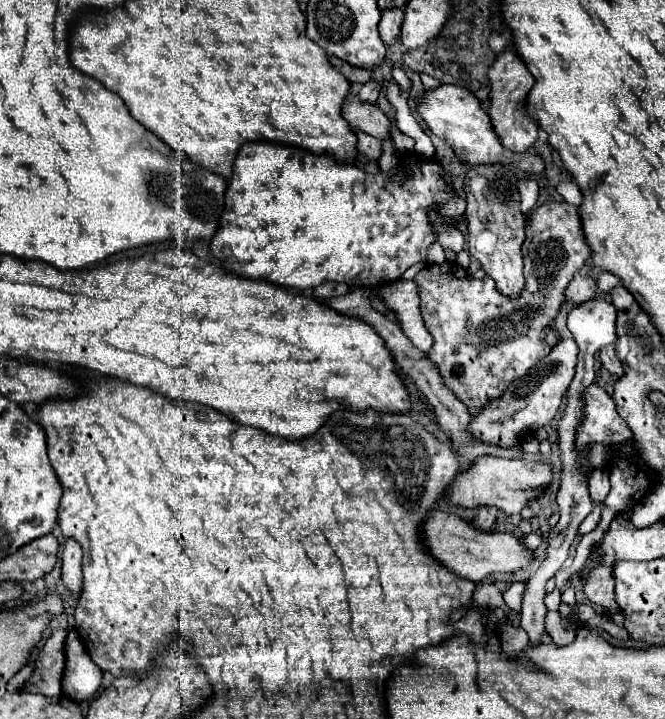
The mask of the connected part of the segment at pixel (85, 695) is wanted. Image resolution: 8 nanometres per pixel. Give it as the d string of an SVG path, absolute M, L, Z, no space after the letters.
M69 631L67 637L67 665L63 677L63 693L73 701L87 701L101 685L101 669L91 661L77 631Z

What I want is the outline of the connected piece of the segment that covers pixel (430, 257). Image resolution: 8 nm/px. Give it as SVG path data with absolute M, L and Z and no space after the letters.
M435 242L428 249L427 254L427 264L429 263L443 263L446 261L445 252L443 247L439 245L438 242Z

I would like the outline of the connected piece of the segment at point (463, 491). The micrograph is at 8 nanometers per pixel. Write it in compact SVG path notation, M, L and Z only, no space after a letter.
M481 457L477 459L469 471L457 475L455 485L451 485L449 501L461 507L483 507L493 505L507 515L521 513L531 501L535 501L551 483L553 469L547 461L535 461L533 457L523 459L497 459L497 457Z

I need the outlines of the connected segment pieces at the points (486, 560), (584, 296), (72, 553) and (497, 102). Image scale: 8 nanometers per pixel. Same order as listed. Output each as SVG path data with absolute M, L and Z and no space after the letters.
M435 509L435 513L427 517L427 525L423 525L423 539L431 549L433 557L439 559L439 563L447 565L447 569L457 573L459 577L467 577L475 583L483 581L487 575L493 573L515 573L517 569L527 567L535 559L533 551L527 549L519 537L509 533L479 531L465 519L461 521L459 515L443 513L439 509Z
M585 267L579 273L575 273L571 285L567 285L565 301L571 305L581 305L583 301L595 299L595 291L597 291L597 285L595 285L593 271L591 267Z
M67 539L63 549L63 563L61 563L61 579L69 591L69 597L79 597L83 589L83 573L81 573L81 547L77 541Z
M503 51L491 65L487 77L491 83L487 113L491 117L493 131L505 149L513 153L525 153L537 141L537 133L539 133L539 127L535 125L535 121L525 113L525 97L533 87L533 75L527 71L525 63L517 57L515 51Z

